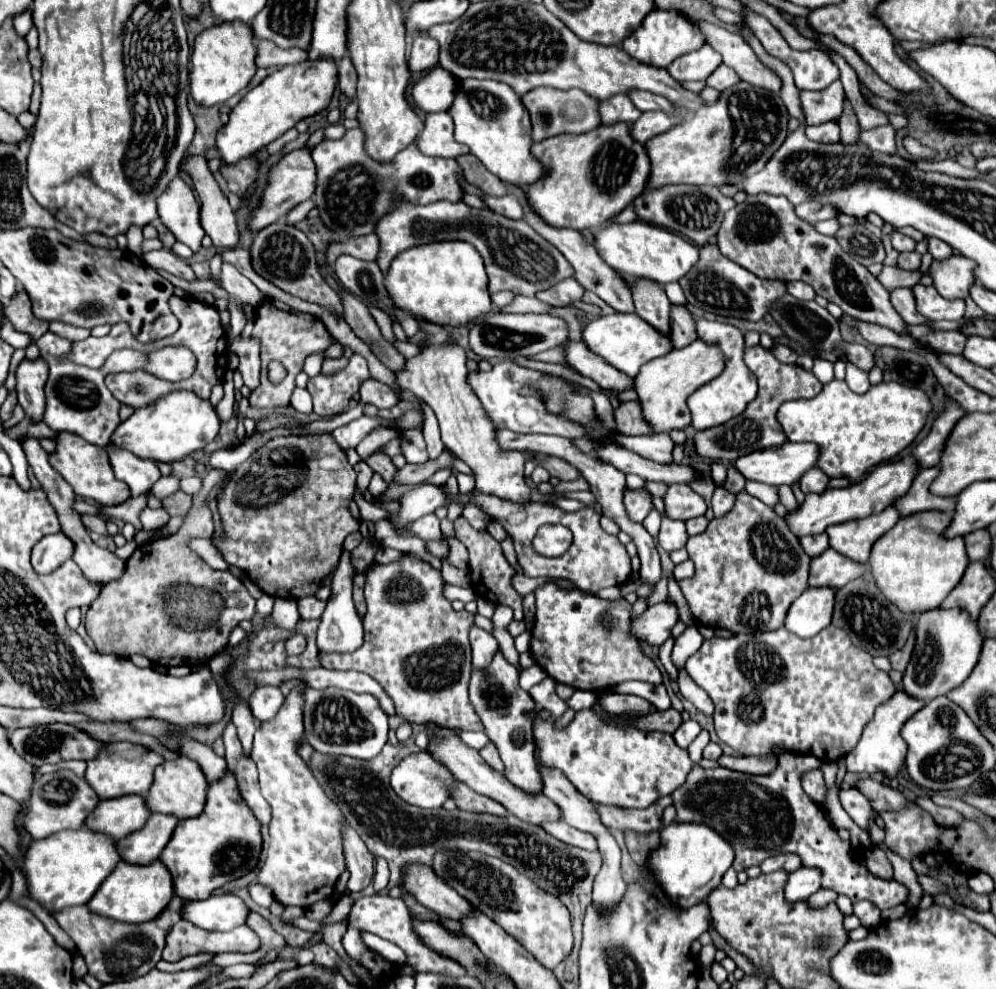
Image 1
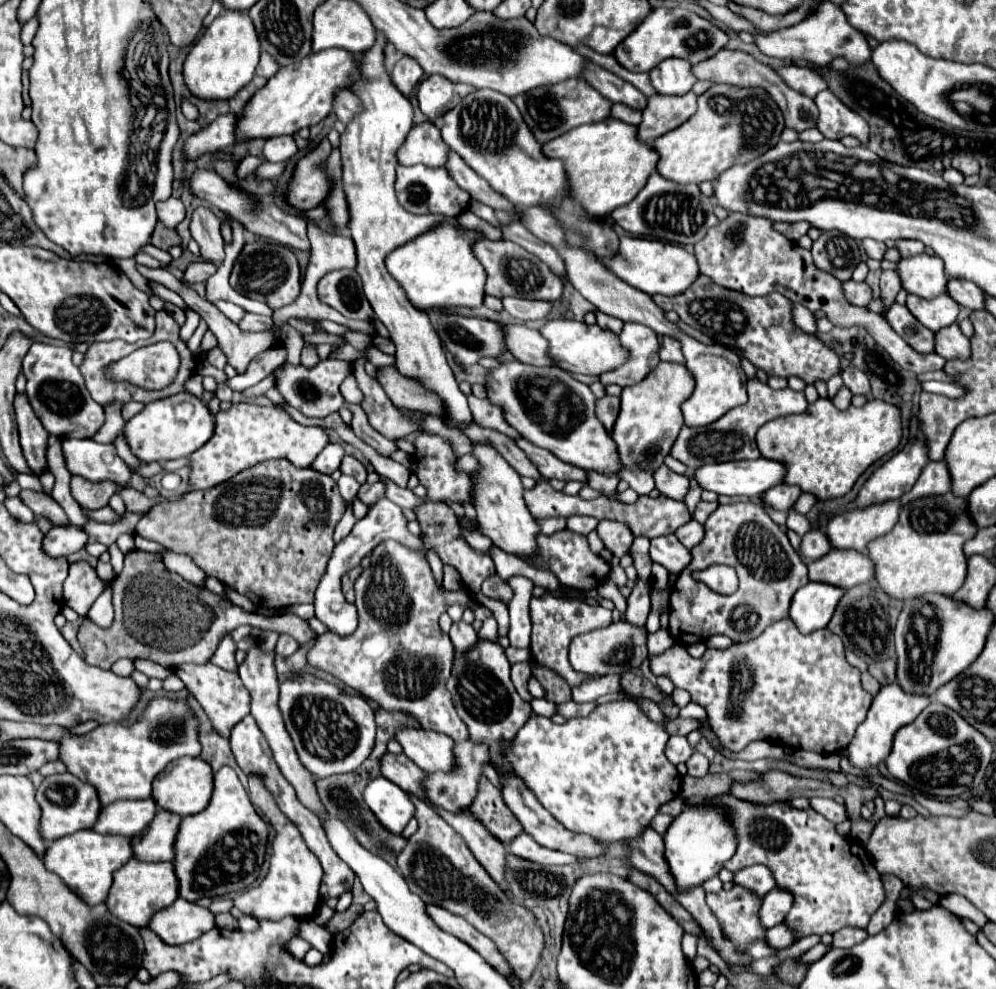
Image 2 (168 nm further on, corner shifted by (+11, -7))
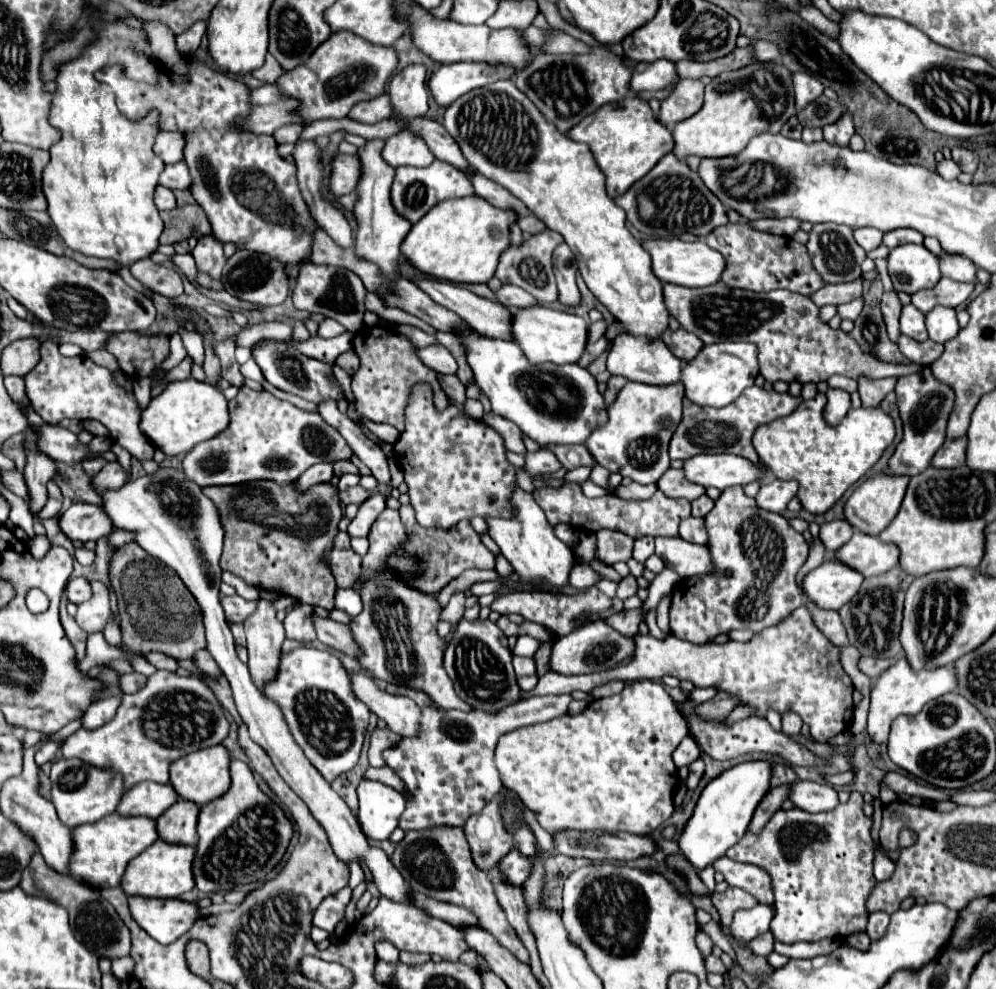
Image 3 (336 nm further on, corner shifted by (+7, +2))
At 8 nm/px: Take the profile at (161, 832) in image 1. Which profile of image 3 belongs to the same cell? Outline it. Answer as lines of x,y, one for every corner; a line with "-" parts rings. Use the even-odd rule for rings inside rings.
178,800
156,820
160,838
174,844
196,844
198,812
200,812
198,804
188,800

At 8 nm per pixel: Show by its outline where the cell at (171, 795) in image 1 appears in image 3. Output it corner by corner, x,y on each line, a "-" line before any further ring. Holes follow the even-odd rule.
212,746
212,748
198,750
194,754
180,758
178,762
174,762
170,766
170,784
180,794
180,798
196,802
200,806
226,794
226,790
230,788
230,754
228,754
228,750
224,746

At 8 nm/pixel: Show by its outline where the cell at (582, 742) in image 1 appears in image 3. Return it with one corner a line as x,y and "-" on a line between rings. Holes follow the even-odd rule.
638,680
638,682
632,682
632,684
626,684
626,688
620,692
620,694
614,694
614,696
608,696
608,698
600,698
600,700
594,700
586,706
584,712
576,714
576,716
570,716
570,714
564,714
564,716
558,716
554,720
548,720
548,722
542,722
542,724
532,724
532,726
524,726
524,728
518,728
518,730
512,730
504,736
500,736
498,740
498,748
496,748
496,766
498,766
498,772
500,772
500,778
504,782
504,786
508,786
510,790
514,790
520,800
536,814
536,820
538,824
548,832
548,834
556,834
556,832
562,832
562,830
582,830
582,832
630,832
630,834
650,834
654,832
658,826
662,826
672,814
674,814
674,802
672,802
672,796
674,796
674,790
678,788
680,784
680,776
678,776
678,768
674,766
672,762
672,752
676,750
676,746
682,742
682,738
688,736
688,728
686,728
686,722
684,718
678,714
676,710
676,704
672,702
672,698
666,694
666,690
658,684
658,682
652,682
652,680

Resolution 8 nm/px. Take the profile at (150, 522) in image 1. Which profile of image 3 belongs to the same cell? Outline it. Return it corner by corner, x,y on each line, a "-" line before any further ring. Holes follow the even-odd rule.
113,444
111,449
110,449
116,456
117,456
117,461
123,466
123,468
128,472
128,481
131,480
131,455
130,453
122,448
118,444

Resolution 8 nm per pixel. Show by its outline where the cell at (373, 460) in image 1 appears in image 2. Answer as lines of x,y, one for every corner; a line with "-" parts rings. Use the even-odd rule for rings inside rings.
346,455
344,459
342,459
342,473
346,473
346,475
354,475
356,479
358,479
358,483
366,483
366,475
368,475
368,471
366,471
366,467
364,467
364,463
360,463
356,457
350,457
350,455

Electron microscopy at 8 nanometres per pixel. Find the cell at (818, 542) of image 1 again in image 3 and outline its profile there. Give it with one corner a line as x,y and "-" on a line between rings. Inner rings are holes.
832,520
820,526
820,540
826,546
828,554
838,552
854,534
854,528
846,520

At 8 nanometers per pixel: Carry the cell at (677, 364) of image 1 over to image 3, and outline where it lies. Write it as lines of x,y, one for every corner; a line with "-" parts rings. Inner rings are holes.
628,382
606,408
608,422
592,430
584,446
596,460
610,472
618,472
638,484
654,484
668,470
668,444
682,418
682,384
674,386
646,386

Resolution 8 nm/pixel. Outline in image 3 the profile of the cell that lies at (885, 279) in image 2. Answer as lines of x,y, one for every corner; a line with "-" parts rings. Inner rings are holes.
884,292
882,296
882,314
884,314
884,322
888,326
888,338
892,342
898,342
898,336
900,336
900,326
898,326
898,318
900,318
900,310
902,310
902,304
896,296
896,292

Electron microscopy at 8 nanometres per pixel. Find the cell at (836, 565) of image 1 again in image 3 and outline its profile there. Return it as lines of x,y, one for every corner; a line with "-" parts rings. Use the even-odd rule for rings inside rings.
856,530
852,540
836,552
836,558
868,578
868,576
884,574
886,570
898,566
900,554
898,554
898,546
886,544
878,536
862,534

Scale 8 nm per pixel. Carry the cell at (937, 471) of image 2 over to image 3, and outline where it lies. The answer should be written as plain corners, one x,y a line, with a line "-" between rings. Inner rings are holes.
966,436
958,440
946,440
932,458
934,468
958,468
964,462
966,462

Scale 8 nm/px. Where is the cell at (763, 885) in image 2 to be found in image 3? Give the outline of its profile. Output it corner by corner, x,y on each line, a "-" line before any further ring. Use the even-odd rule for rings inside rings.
726,856
718,858
718,862
714,862
712,866
716,872
720,872
724,876
724,880
730,886
736,886
736,888
750,892
760,904
774,902
772,886
770,886
770,878
766,876
766,870
762,870
758,866
746,866
746,864
734,862

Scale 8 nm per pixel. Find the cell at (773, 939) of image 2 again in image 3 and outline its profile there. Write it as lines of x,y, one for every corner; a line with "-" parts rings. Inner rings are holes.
766,932
758,938
754,938
754,942
750,942
750,950
752,950
754,956
768,956
772,952
772,944
774,944
772,934

